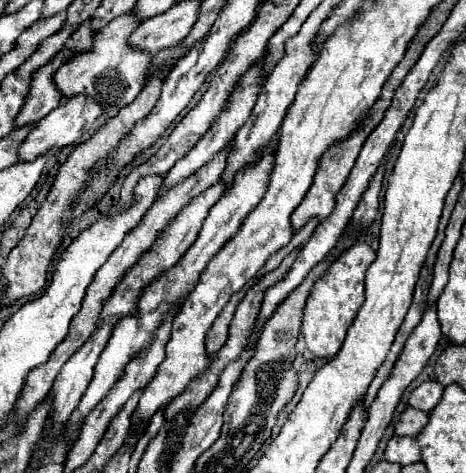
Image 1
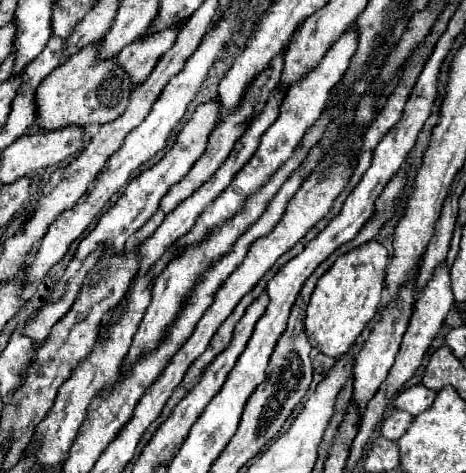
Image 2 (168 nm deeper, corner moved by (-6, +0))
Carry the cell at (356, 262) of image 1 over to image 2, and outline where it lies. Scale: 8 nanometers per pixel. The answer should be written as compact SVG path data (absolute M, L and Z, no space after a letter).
M371 240L337 258L335 264L319 278L305 316L307 340L313 348L321 350L325 356L337 358L355 344L367 322L377 314L381 306L387 262L387 250L377 240Z

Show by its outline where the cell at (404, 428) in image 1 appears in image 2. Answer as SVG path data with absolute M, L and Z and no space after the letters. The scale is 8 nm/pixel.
M393 410L387 414L387 418L381 422L381 434L389 440L399 440L407 432L407 428L413 424L413 416L409 412Z

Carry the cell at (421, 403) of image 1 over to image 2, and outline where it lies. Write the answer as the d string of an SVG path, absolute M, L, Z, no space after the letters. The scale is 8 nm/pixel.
M417 384L417 386L411 386L405 392L401 392L395 398L395 406L413 414L413 416L419 416L427 408L431 408L435 396L437 396L435 390L427 390L423 384Z

